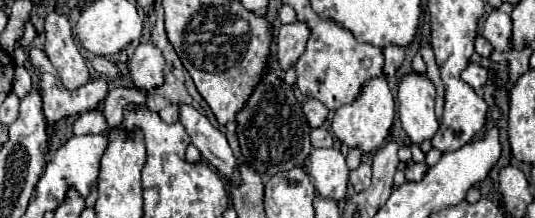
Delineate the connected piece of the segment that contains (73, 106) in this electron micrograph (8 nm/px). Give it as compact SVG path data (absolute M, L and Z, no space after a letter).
M29 48L27 52L27 60L31 62L33 70L39 74L39 90L41 90L41 98L43 98L43 112L45 112L45 118L49 122L61 122L69 116L79 116L81 110L95 110L105 98L107 98L107 82L103 78L93 78L89 80L85 86L77 88L77 90L67 90L61 80L59 80L59 74L57 70L53 68L53 64L49 62L47 54L43 52L43 48Z

